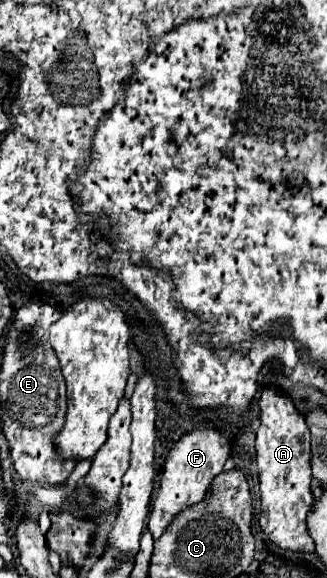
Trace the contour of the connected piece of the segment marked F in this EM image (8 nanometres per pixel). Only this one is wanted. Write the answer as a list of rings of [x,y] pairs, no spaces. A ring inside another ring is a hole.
[[[213,428],[195,430],[191,434],[185,434],[173,446],[173,450],[169,452],[169,456],[165,460],[159,490],[157,490],[157,496],[153,500],[151,514],[149,514],[151,520],[147,524],[147,530],[151,532],[153,540],[157,540],[165,532],[167,524],[171,524],[177,514],[181,514],[189,506],[205,500],[211,480],[217,474],[221,474],[227,458],[229,458],[229,438],[223,436],[219,430],[213,430]]]

